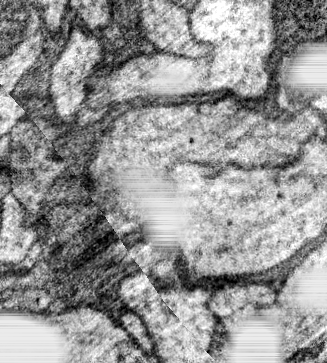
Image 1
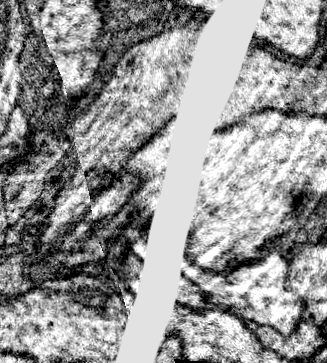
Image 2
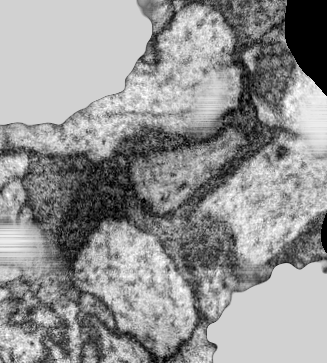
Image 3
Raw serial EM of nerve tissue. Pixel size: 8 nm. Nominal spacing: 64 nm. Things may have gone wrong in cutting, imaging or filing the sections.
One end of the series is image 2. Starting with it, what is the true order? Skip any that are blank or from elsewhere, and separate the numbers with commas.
2, 1, 3

